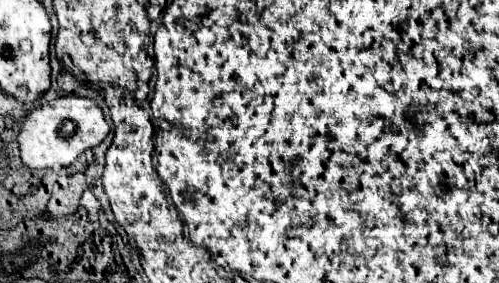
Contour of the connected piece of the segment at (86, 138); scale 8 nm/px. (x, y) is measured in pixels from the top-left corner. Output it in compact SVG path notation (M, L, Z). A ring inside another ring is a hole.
M60 97L38 109L34 109L22 123L18 143L20 157L30 169L62 169L68 167L82 151L96 147L108 135L110 127L104 119L102 109L86 97Z

